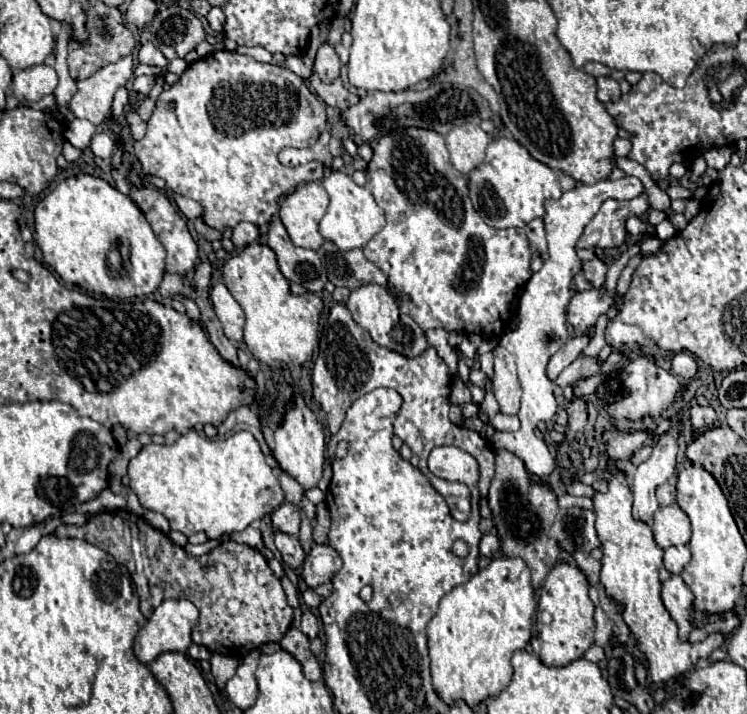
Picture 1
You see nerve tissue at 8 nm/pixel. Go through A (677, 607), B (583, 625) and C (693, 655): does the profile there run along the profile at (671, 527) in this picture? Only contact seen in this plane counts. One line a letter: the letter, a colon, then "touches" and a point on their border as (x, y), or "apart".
A: apart
B: apart
C: touches (654, 538)

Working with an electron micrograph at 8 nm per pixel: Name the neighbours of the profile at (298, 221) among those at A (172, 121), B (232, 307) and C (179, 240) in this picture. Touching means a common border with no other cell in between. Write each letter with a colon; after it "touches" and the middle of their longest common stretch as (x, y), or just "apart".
A: touches (293, 190)
B: apart
C: apart

